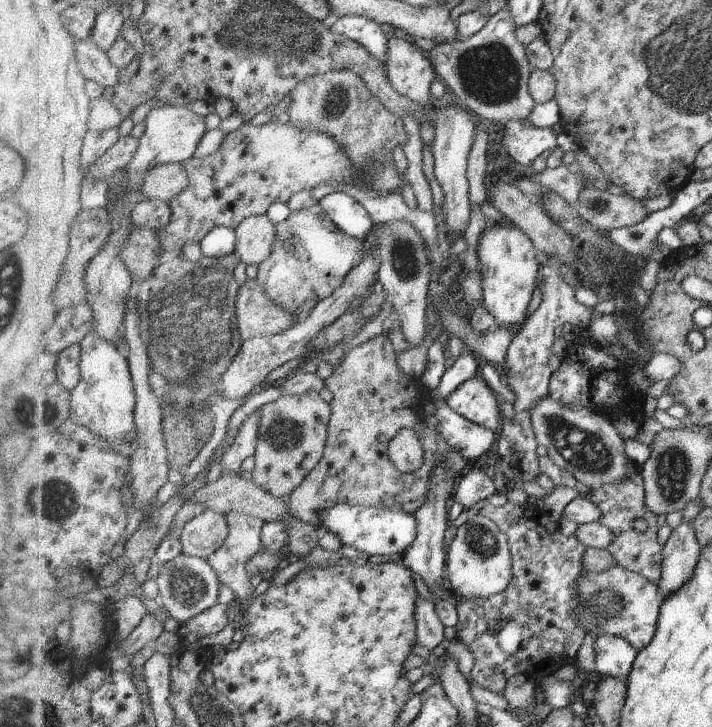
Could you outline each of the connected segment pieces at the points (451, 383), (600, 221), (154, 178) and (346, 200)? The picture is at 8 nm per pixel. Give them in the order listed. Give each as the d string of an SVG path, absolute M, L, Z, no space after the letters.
M464 342L464 347L460 352L460 356L458 356L458 360L442 376L442 381L437 388L440 399L447 400L448 396L455 392L464 382L479 374L478 364L473 353Z
M584 188L575 205L580 217L590 223L596 232L632 227L649 215L641 202L629 195L615 196L607 190Z
M169 163L156 166L148 175L142 192L149 199L159 199L170 203L190 186L190 178L184 163Z
M337 189L318 203L328 214L340 231L350 237L367 240L372 230L373 222L368 212L346 194L346 189Z

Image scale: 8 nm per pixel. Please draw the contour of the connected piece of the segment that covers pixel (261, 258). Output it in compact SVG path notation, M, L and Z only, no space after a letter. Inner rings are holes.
M253 215L237 230L237 253L247 265L262 264L271 258L277 243L277 224L266 215Z

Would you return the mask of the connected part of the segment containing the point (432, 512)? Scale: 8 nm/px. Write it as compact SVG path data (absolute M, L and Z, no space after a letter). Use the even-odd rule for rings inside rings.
M441 464L435 467L431 474L427 502L414 514L419 524L419 534L402 556L404 564L408 565L416 576L420 576L422 582L428 587L428 591L434 595L434 602L437 599L445 598L448 590L445 584L446 547L444 546L444 538L450 525L446 517L452 499L451 492L455 484L454 480L451 471L446 471Z

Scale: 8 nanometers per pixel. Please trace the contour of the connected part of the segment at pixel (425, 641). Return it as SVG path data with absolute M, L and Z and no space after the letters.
M417 600L417 640L418 644L432 651L445 638L445 627L435 612L434 602Z

